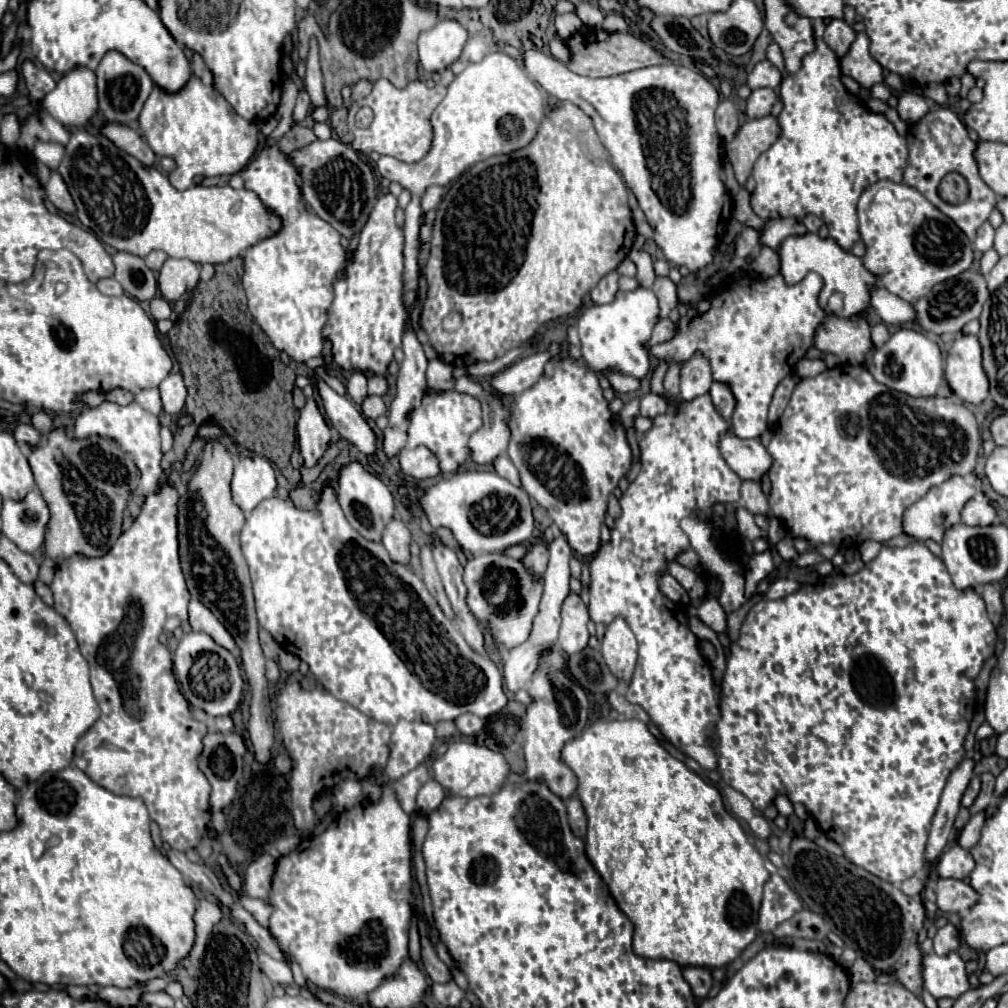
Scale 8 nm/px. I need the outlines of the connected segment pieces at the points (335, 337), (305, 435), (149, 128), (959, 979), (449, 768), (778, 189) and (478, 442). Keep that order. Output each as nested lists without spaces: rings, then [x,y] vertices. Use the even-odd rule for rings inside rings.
[[[391,193],[379,197],[365,229],[359,235],[357,253],[347,261],[345,279],[335,281],[335,301],[329,309],[329,321],[323,335],[333,343],[333,361],[343,369],[365,369],[365,373],[385,375],[387,365],[393,361],[393,351],[401,347],[401,335],[407,323],[407,309],[401,301],[401,271],[403,271],[403,231],[395,223],[397,199]]]
[[[309,399],[305,407],[299,411],[297,421],[297,441],[299,451],[305,459],[305,467],[313,467],[317,459],[327,451],[331,439],[331,429],[325,423],[315,399]]]
[[[193,75],[191,79],[189,79],[189,83],[181,89],[181,91],[177,91],[177,93],[167,93],[165,89],[161,89],[159,85],[155,85],[153,87],[153,93],[149,95],[149,99],[145,101],[145,107],[143,107],[143,111],[141,111],[141,115],[139,115],[139,131],[141,131],[141,135],[145,137],[145,141],[149,143],[149,147],[155,151],[155,155],[159,155],[159,157],[171,157],[171,159],[175,159],[175,163],[177,163],[177,169],[175,171],[171,171],[169,173],[169,181],[171,181],[171,185],[175,187],[175,189],[181,189],[181,191],[185,191],[185,189],[189,189],[191,185],[193,185],[193,179],[197,177],[197,175],[205,175],[205,177],[215,177],[215,175],[233,175],[233,173],[239,173],[249,161],[251,161],[251,157],[255,155],[255,149],[257,149],[257,135],[259,135],[259,129],[257,129],[257,125],[255,123],[251,123],[251,121],[247,121],[247,119],[243,119],[243,117],[239,117],[233,109],[231,109],[231,105],[221,97],[221,93],[217,91],[217,89],[213,89],[213,87],[205,87],[205,85],[201,85],[201,81]],[[175,99],[183,99],[183,105],[179,105],[179,109],[177,109],[177,103],[175,103]]]
[[[951,951],[947,955],[925,955],[923,961],[923,987],[935,997],[951,997],[957,999],[965,991],[969,991],[969,979],[965,973],[965,963],[963,959]]]
[[[453,741],[447,749],[447,753],[433,763],[433,779],[447,791],[459,797],[477,797],[477,795],[489,795],[501,789],[505,783],[505,777],[509,773],[509,765],[501,753],[493,753],[487,747],[479,747],[465,741]]]
[[[815,19],[812,26],[815,51],[805,55],[801,69],[795,75],[787,75],[781,83],[779,95],[783,101],[783,111],[777,117],[781,127],[779,139],[753,165],[755,189],[751,191],[751,207],[755,215],[765,221],[775,217],[803,219],[809,213],[817,215],[829,227],[831,239],[835,239],[841,249],[849,251],[853,243],[859,241],[857,201],[861,191],[881,179],[889,179],[893,183],[903,181],[903,171],[907,165],[907,141],[895,131],[893,123],[889,123],[883,113],[869,111],[857,97],[853,97],[845,89],[845,85],[841,83],[839,57],[823,41],[824,20]]]
[[[461,379],[455,385],[459,391],[477,397],[483,405],[483,427],[469,439],[471,461],[477,465],[493,465],[499,457],[509,459],[509,429],[505,425],[507,409],[503,409],[499,397],[485,393],[479,383],[471,383],[469,379]]]

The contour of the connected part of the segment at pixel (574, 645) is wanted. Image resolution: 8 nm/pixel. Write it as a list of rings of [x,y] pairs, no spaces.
[[[571,593],[563,605],[563,621],[559,629],[559,647],[571,655],[587,647],[589,641],[589,613],[579,595]]]

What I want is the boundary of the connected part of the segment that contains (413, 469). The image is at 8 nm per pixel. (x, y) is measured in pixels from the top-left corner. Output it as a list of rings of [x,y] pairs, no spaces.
[[[403,447],[399,451],[399,461],[401,461],[401,473],[405,477],[413,477],[417,481],[431,481],[441,475],[439,459],[427,447],[415,447],[415,449]]]

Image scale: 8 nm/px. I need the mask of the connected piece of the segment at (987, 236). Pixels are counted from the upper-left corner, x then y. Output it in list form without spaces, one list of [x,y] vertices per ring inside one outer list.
[[[985,221],[977,231],[977,239],[975,239],[973,247],[977,251],[989,251],[993,247],[993,237],[995,237],[995,229],[991,227],[989,221]]]

